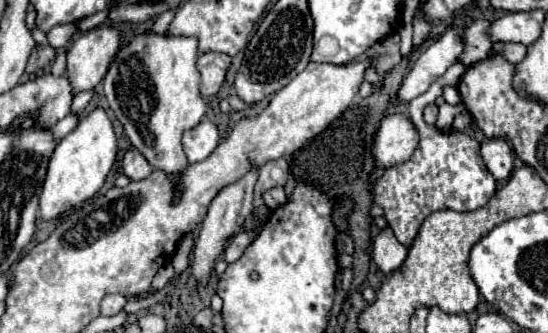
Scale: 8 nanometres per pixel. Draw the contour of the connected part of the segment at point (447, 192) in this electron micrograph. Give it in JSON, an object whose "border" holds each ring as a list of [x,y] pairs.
{"border":[[[462,62],[450,66],[444,76],[440,76],[424,94],[410,102],[410,120],[420,134],[420,144],[406,164],[384,170],[374,182],[374,204],[384,208],[388,226],[404,246],[412,244],[420,224],[432,212],[448,208],[456,212],[472,212],[484,206],[496,190],[494,176],[490,176],[490,172],[482,164],[480,144],[474,138],[460,140],[460,134],[464,132],[442,132],[436,126],[428,126],[420,114],[420,100],[428,100],[428,94],[442,94],[442,90],[450,84],[448,80],[452,80],[452,84],[456,86],[464,70],[466,66]]]}

